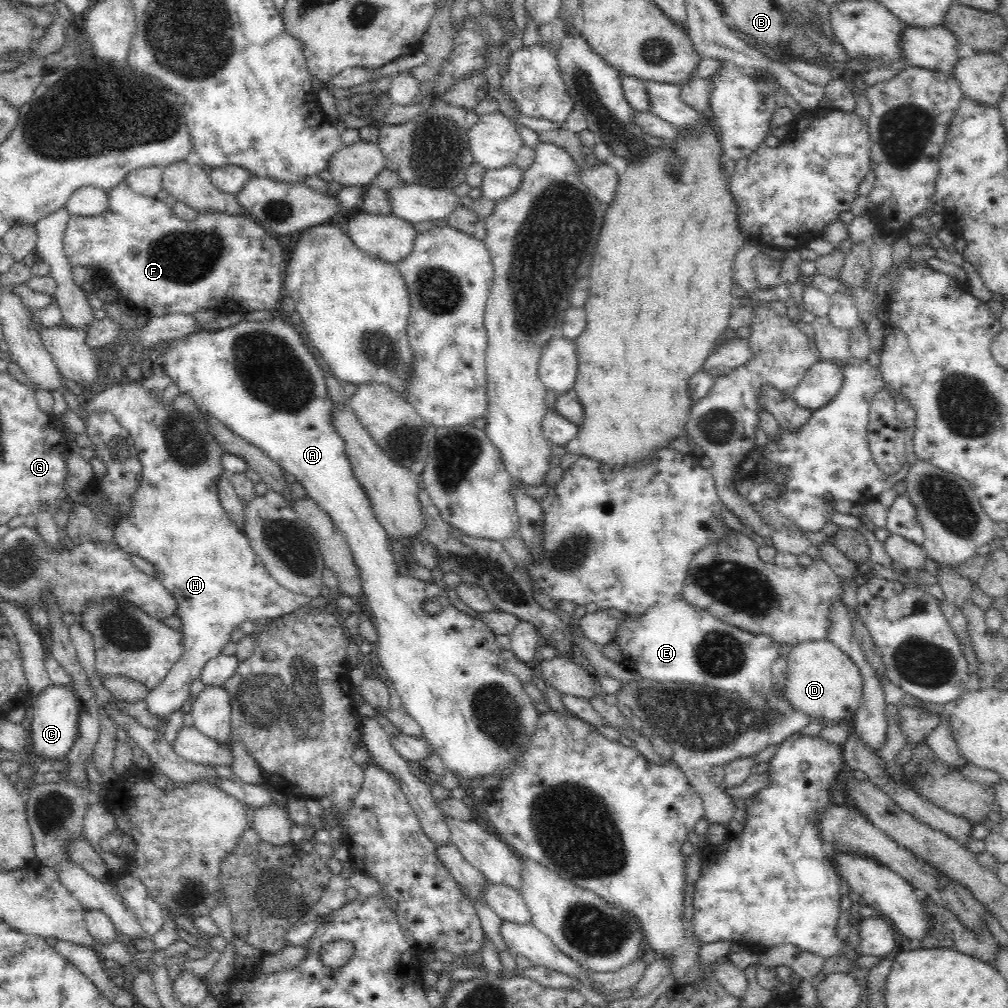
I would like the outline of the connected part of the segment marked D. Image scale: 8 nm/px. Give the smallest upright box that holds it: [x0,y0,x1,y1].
[784,639,862,722]

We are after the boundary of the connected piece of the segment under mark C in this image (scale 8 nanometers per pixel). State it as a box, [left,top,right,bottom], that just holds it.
[31,684,78,759]

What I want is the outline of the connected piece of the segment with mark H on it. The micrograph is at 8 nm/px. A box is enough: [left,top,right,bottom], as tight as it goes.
[78,381,311,719]

